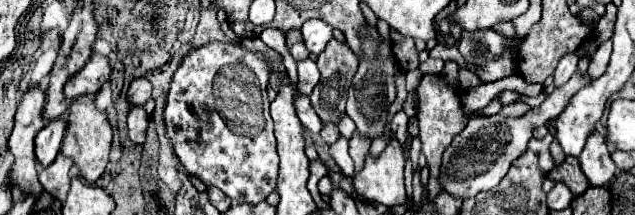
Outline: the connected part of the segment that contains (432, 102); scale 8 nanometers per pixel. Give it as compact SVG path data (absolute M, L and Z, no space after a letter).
M423 75L419 87L417 87L417 101L419 101L419 111L417 111L417 119L419 119L419 137L423 143L423 155L427 157L429 169L431 169L431 177L429 177L429 199L435 199L435 195L439 193L439 183L437 183L437 175L439 175L439 165L441 165L441 155L447 149L447 145L453 141L453 137L463 129L463 125L467 123L467 115L463 113L461 107L461 99L455 93L455 89L451 89L443 75Z

